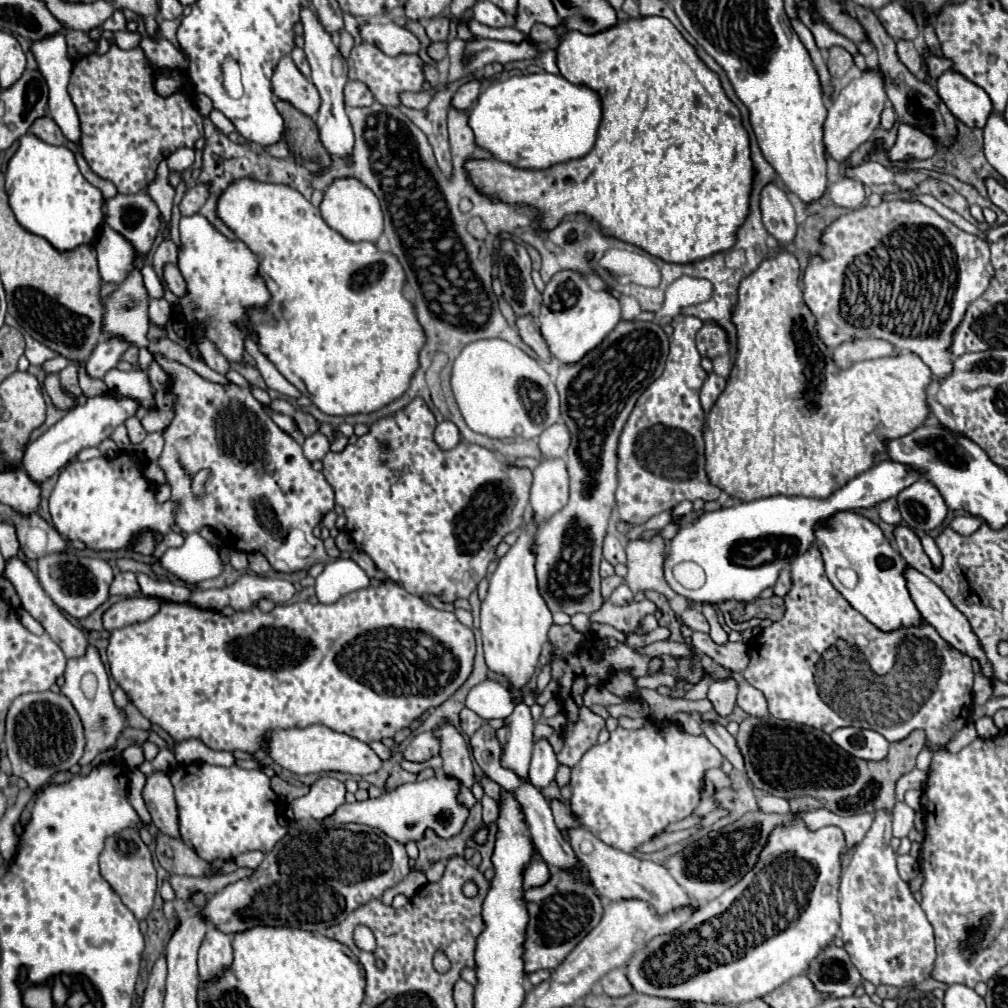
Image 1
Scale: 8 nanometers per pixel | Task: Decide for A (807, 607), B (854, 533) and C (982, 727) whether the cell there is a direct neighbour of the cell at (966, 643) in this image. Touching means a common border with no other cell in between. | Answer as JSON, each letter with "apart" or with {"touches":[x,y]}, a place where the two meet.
{"A":{"touches":[945,639]},"B":{"touches":[910,595]},"C":"apart"}

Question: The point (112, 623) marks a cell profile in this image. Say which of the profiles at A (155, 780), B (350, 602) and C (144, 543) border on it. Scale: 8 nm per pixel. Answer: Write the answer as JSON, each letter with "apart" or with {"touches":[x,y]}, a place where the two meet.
{"A":"apart","B":{"touches":[139,621]},"C":"apart"}

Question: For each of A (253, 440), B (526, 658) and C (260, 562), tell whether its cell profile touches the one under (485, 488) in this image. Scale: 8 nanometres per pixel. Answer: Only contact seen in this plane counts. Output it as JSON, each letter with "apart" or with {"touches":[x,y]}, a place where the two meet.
{"A":{"touches":[329,485]},"B":{"touches":[523,525]},"C":"apart"}

